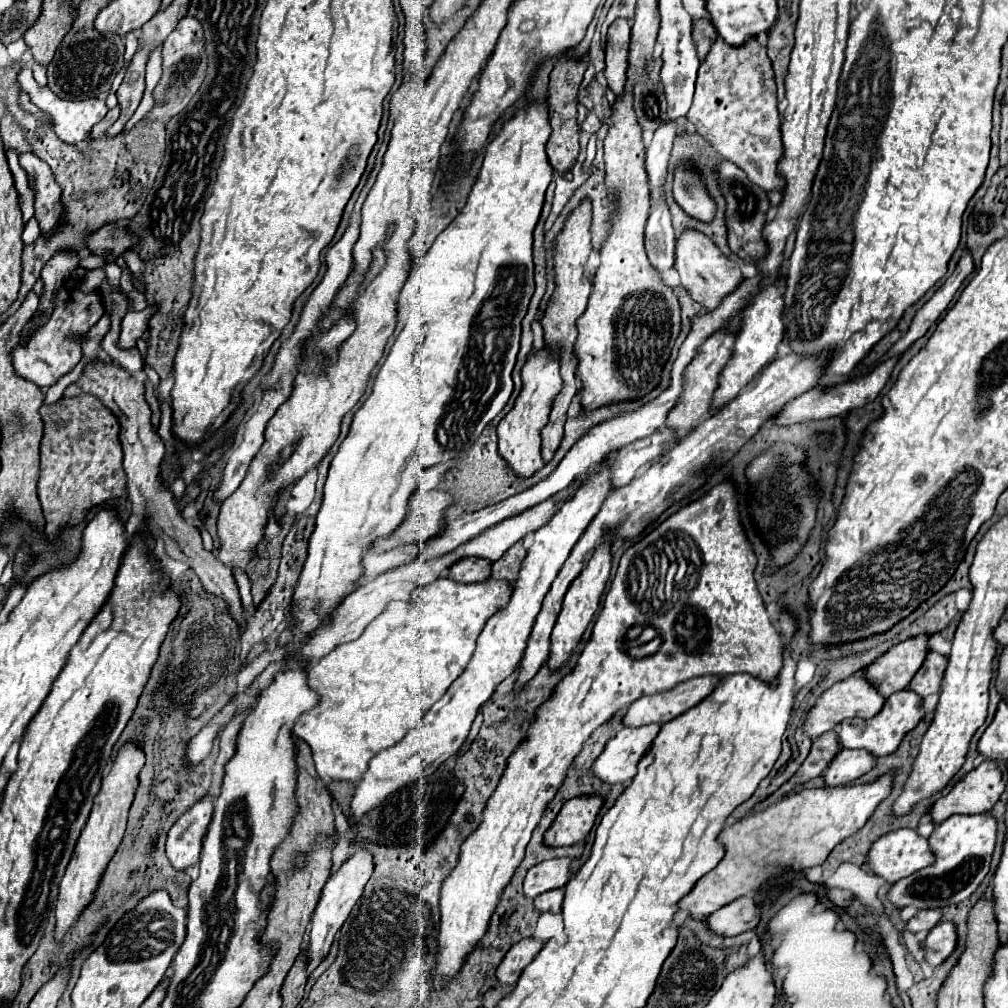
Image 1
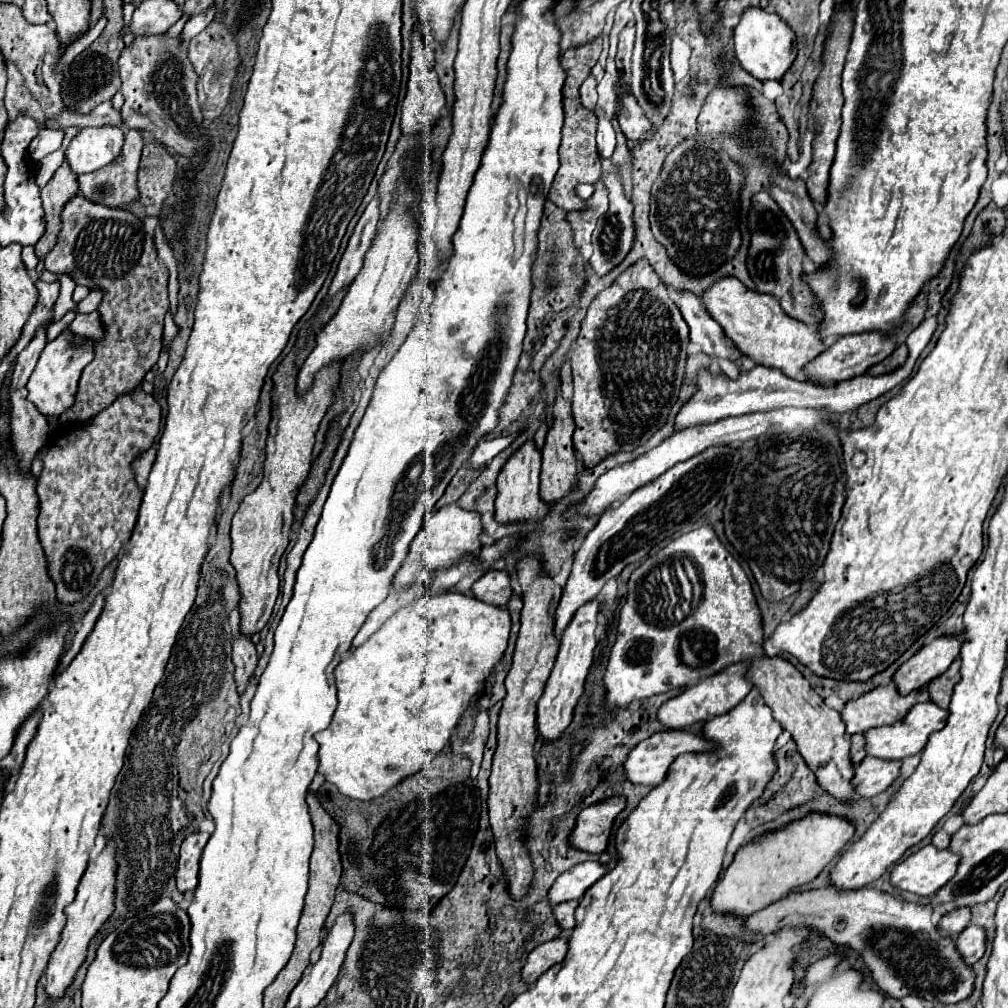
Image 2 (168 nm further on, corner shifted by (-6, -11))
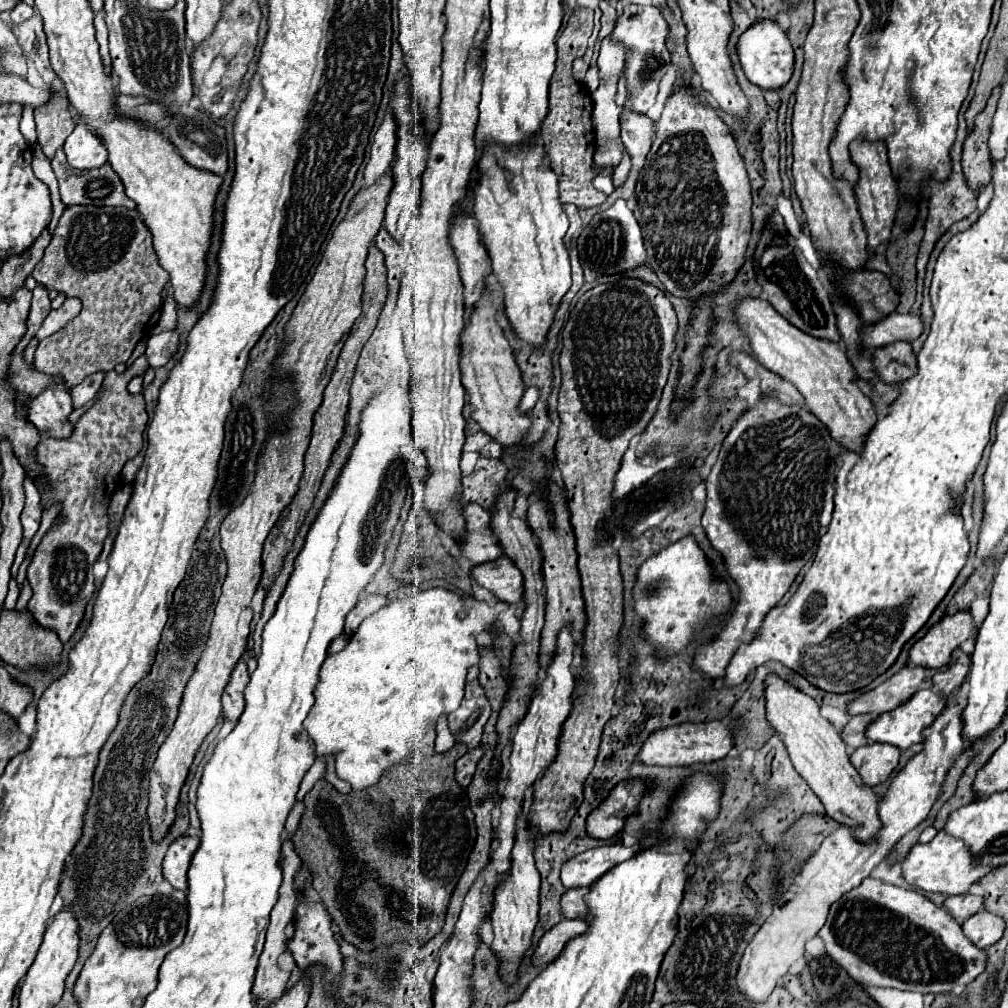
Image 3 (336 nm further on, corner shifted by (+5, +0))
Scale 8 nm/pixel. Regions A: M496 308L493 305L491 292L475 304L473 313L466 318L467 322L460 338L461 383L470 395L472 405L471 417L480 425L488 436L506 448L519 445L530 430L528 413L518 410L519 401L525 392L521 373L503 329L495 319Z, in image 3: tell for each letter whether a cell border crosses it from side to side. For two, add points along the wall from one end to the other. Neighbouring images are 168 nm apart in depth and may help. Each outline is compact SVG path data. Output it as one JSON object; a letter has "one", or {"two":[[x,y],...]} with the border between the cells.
{"A":"one"}

